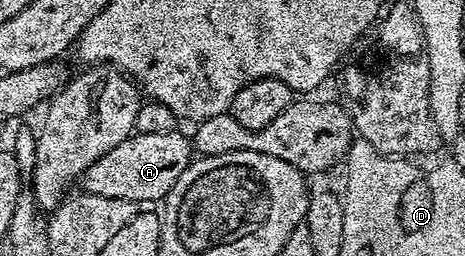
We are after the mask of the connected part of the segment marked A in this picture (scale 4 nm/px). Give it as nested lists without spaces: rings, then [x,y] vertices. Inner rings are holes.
[[[179,129],[168,132],[150,132],[149,134],[133,133],[132,137],[122,140],[122,144],[118,144],[118,148],[110,148],[110,152],[106,152],[106,156],[102,156],[102,160],[96,160],[84,173],[83,189],[90,194],[130,200],[137,204],[156,201],[159,203],[167,198],[170,188],[174,188],[178,176],[182,176],[182,172],[186,172],[189,162],[194,158],[194,146],[189,135],[187,138],[186,135],[180,133]]]

